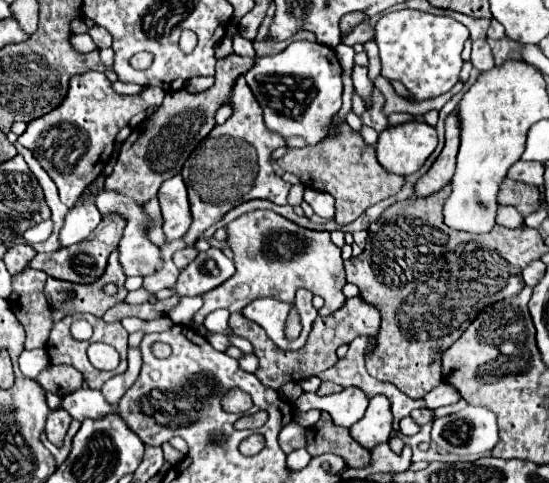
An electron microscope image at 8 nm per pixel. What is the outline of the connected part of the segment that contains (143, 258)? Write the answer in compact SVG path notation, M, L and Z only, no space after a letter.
M101 188L99 196L97 196L97 208L101 214L107 214L107 212L115 212L115 214L121 214L125 220L127 220L127 226L125 226L125 232L123 232L123 238L119 242L119 262L125 270L125 276L147 276L151 272L155 272L161 264L161 256L159 256L159 248L147 240L147 236L143 234L143 226L147 224L147 218L145 218L145 212L143 212L143 206L135 204L133 200L117 194L117 192L111 192L111 190L105 190Z

